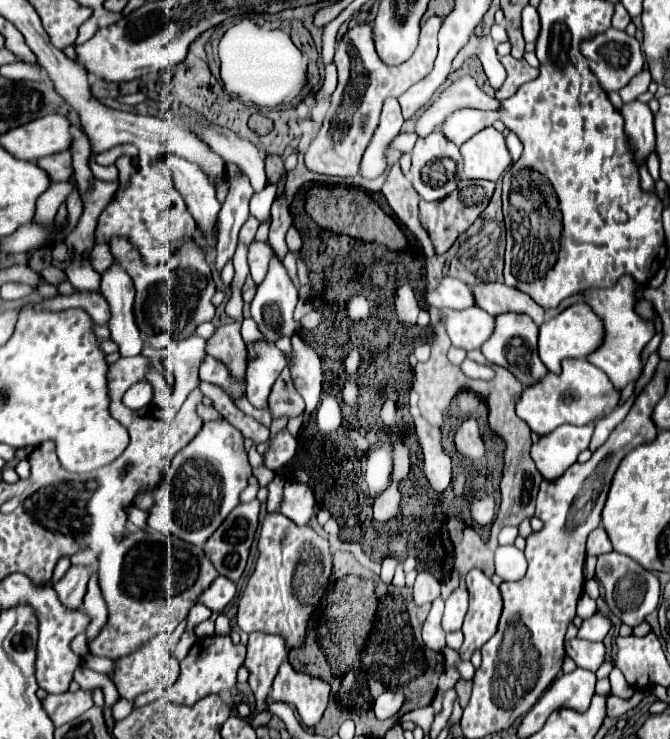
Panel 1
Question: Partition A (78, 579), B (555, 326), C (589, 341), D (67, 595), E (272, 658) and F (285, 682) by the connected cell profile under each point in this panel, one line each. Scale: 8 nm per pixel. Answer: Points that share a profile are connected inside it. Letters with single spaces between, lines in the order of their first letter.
A D
B C
E
F

